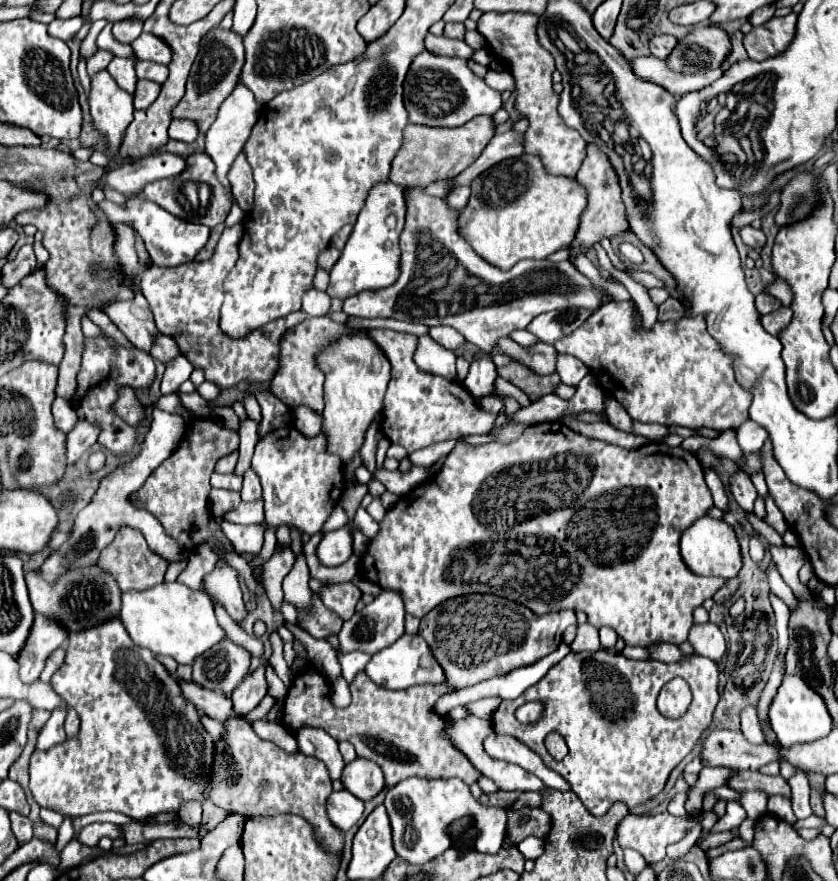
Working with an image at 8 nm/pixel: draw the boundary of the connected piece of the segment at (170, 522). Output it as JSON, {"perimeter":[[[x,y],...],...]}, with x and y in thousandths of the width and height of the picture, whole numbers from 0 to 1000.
{"perimeter":[[[232,476],[227,487],[222,487],[217,503],[205,514],[205,519],[193,523],[179,537],[179,541],[172,546],[172,551],[165,557],[155,560],[155,564],[153,564],[155,573],[160,573],[162,578],[179,580],[191,591],[198,607],[205,610],[224,628],[229,628],[241,616],[248,616],[260,632],[279,628],[279,630],[286,630],[289,635],[294,635],[294,639],[301,639],[308,632],[308,628],[305,630],[282,628],[282,623],[277,623],[277,616],[267,610],[263,594],[258,591],[258,587],[251,582],[251,575],[248,575],[251,537],[255,535],[255,528],[263,519],[267,519],[282,510],[284,510],[282,489],[267,485],[263,478],[258,480],[255,476]]]}

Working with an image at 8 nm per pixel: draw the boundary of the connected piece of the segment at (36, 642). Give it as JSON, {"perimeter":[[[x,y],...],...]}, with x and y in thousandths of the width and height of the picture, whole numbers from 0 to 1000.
{"perimeter":[[[41,696],[41,709],[29,734],[17,746],[26,775],[43,773],[53,759],[53,750],[81,725],[81,714],[67,703]]]}

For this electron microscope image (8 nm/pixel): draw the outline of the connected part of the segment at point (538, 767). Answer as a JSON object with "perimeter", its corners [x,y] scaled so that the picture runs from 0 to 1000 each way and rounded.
{"perimeter":[[[588,831],[578,841],[578,849],[589,860],[623,868],[630,877],[637,877],[640,882],[644,882],[649,891],[659,896],[678,898],[678,889],[666,877],[659,877],[659,873],[654,873],[647,866],[647,862],[640,855],[632,855],[632,850],[618,839]]]}

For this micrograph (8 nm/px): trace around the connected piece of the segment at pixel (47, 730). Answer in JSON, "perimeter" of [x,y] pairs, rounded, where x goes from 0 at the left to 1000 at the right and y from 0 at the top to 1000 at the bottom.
{"perimeter":[[[62,809],[62,814],[53,823],[53,827],[48,830],[43,850],[62,850],[62,848],[72,846],[74,841],[79,841],[76,814],[79,814],[79,809]]]}

